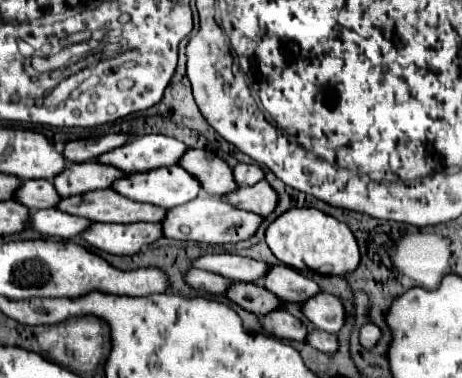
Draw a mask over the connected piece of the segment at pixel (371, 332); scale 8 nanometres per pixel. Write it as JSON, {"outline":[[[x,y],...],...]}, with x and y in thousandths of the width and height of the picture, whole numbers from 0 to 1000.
{"outline":[[[790,857],[790,862],[781,862],[781,873],[777,873],[777,905],[781,905],[786,921],[812,915],[812,905],[820,899],[820,889],[825,889],[825,878],[820,878],[820,868],[807,862],[807,857]]]}

